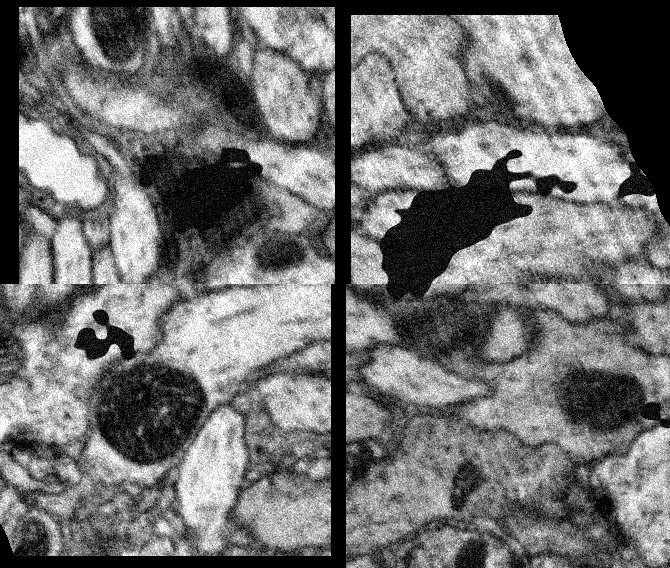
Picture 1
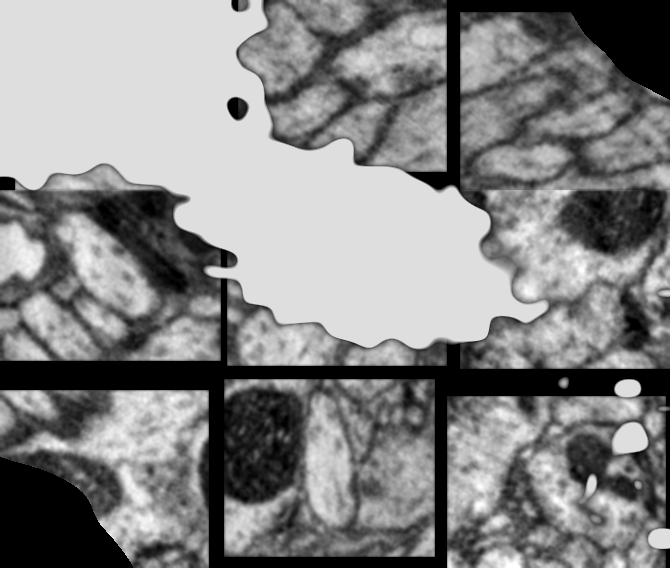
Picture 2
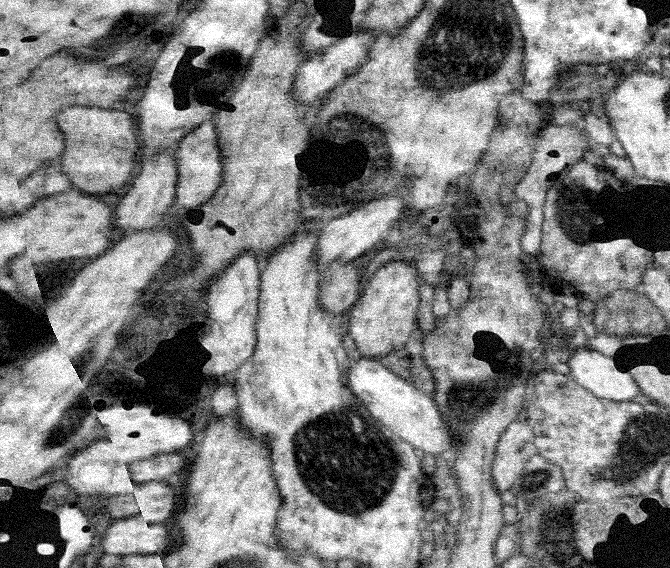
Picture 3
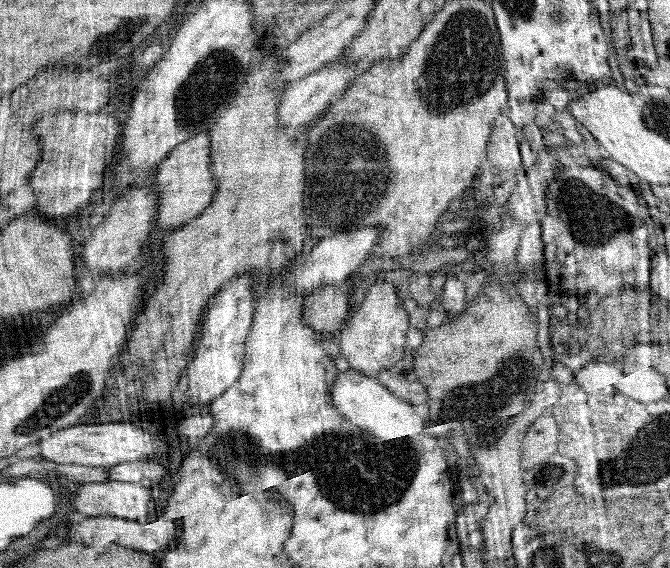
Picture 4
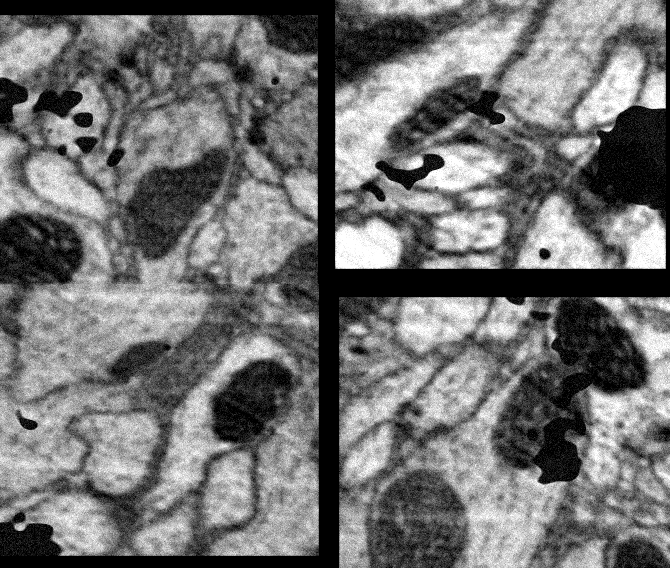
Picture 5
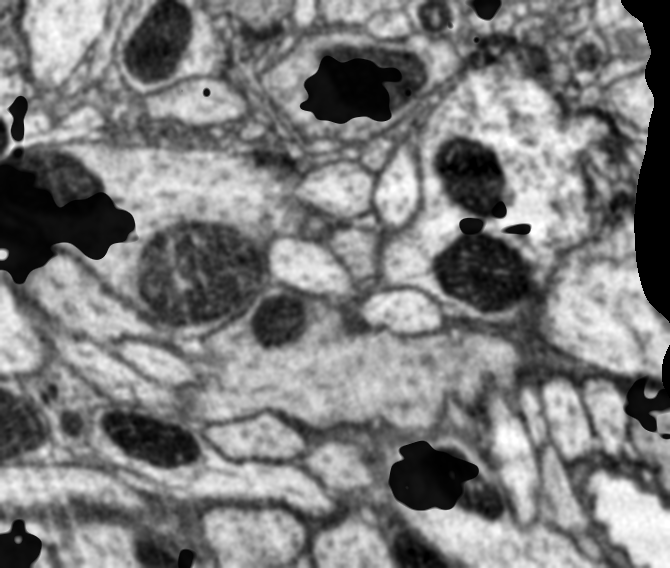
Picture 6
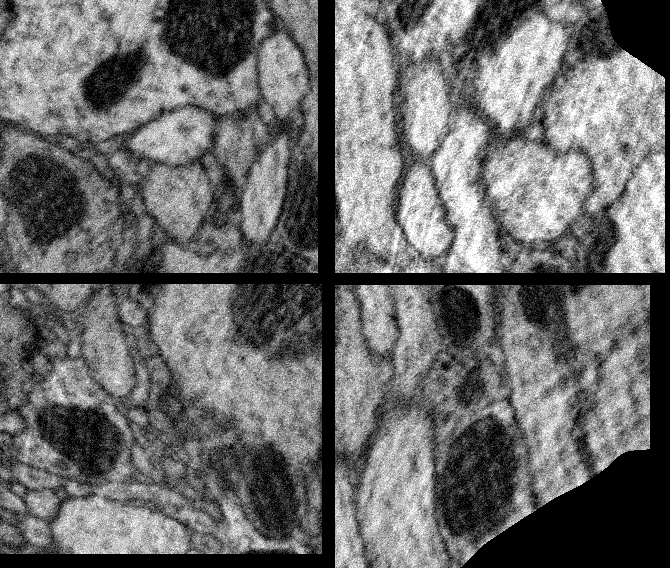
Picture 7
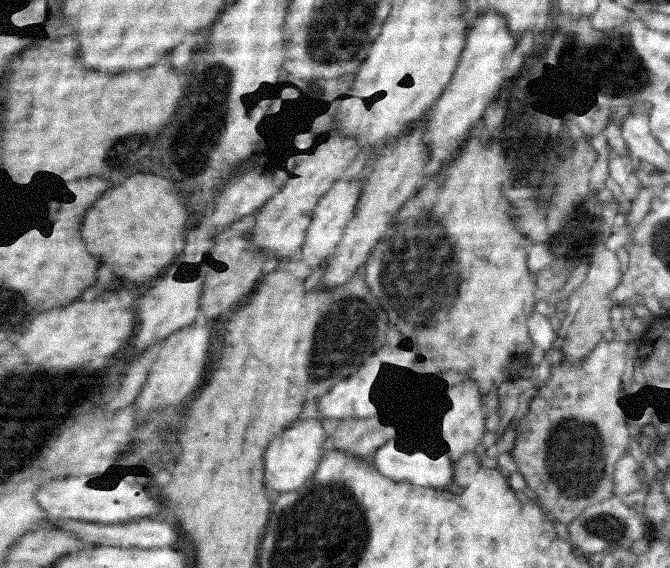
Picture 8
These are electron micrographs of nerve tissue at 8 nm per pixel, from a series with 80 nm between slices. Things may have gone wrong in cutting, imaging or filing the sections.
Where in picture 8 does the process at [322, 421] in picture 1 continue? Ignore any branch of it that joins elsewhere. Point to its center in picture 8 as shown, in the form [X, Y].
[457, 418]

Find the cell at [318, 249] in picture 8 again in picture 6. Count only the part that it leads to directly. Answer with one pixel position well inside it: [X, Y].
[166, 366]

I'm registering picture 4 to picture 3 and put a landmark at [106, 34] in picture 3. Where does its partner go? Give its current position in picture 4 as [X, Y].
[114, 30]

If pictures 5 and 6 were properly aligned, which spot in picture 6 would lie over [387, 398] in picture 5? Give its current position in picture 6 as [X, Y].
[72, 351]

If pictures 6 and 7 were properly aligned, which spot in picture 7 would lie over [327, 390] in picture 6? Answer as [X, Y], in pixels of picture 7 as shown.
[369, 161]

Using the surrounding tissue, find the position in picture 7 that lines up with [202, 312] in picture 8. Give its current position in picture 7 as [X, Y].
[428, 152]

